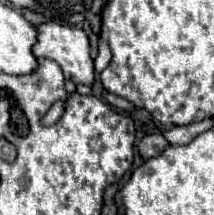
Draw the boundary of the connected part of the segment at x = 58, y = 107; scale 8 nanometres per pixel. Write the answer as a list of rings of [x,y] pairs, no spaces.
[[[57,101],[51,106],[51,108],[42,118],[42,123],[46,126],[55,124],[62,116],[64,109],[65,109],[65,101]]]

